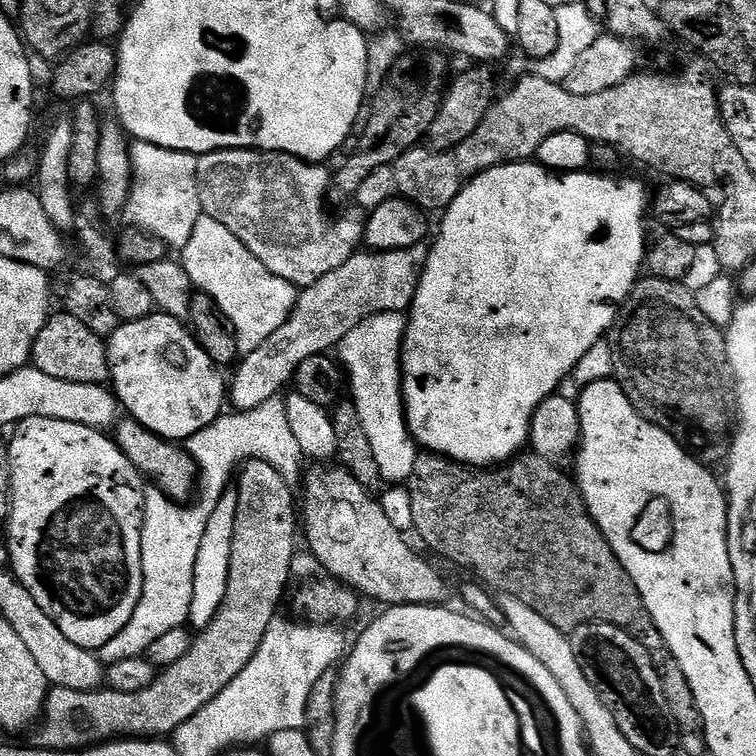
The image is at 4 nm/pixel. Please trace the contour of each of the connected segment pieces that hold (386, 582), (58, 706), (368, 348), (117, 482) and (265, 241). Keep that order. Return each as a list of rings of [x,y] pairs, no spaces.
[[[312,467],[307,469],[302,484],[302,532],[308,535],[307,547],[316,556],[321,569],[361,597],[377,600],[380,606],[443,605],[448,596],[447,582],[428,561],[416,556],[415,550],[396,529],[395,522],[372,497],[375,495],[344,468]]]
[[[253,458],[239,469],[235,489],[238,494],[238,518],[234,518],[234,542],[230,546],[230,578],[226,582],[226,598],[222,598],[218,614],[214,614],[214,618],[206,627],[199,629],[186,654],[174,665],[163,669],[157,675],[156,681],[146,686],[146,690],[122,694],[107,686],[94,692],[49,687],[42,715],[30,732],[31,747],[45,748],[50,754],[76,754],[82,748],[91,748],[121,738],[171,737],[178,730],[178,726],[194,719],[203,708],[219,701],[220,697],[251,669],[248,668],[251,664],[253,667],[254,661],[261,655],[271,620],[278,616],[276,607],[284,600],[288,580],[293,579],[291,562],[298,553],[298,504],[297,501],[296,504],[292,501],[293,485],[282,478],[275,463],[264,458]]]
[[[383,312],[354,326],[338,349],[346,388],[352,391],[350,403],[358,410],[362,430],[366,430],[366,438],[370,438],[374,459],[384,478],[412,476],[418,455],[418,445],[408,428],[408,415],[404,413],[404,376],[400,373],[400,354],[404,350],[407,329],[408,318],[405,313]]]
[[[30,418],[15,425],[13,436],[10,436],[8,457],[12,471],[12,511],[8,513],[6,539],[8,541],[8,559],[11,571],[26,590],[34,598],[34,602],[47,616],[56,623],[58,630],[74,642],[74,646],[82,646],[89,650],[98,650],[110,642],[130,622],[134,614],[134,606],[138,606],[138,598],[142,598],[142,526],[144,525],[144,489],[145,477],[133,466],[130,458],[122,454],[111,435],[101,429],[82,426],[78,422],[62,422],[58,418]]]
[[[225,148],[222,152],[206,152],[199,157],[198,170],[196,171],[201,213],[214,218],[214,222],[222,222],[222,226],[226,226],[226,230],[230,230],[230,234],[234,234],[234,238],[238,238],[238,242],[242,242],[242,246],[246,246],[246,250],[250,250],[250,254],[254,254],[254,258],[258,258],[258,262],[262,262],[262,266],[266,266],[266,270],[270,270],[270,274],[290,282],[297,290],[309,288],[314,282],[318,282],[318,278],[322,278],[322,274],[330,274],[330,270],[338,270],[338,266],[342,266],[342,262],[349,260],[364,244],[364,221],[366,216],[363,211],[344,212],[337,220],[331,220],[328,217],[327,210],[329,211],[329,209],[326,207],[326,201],[330,172],[329,169],[324,168],[327,167],[323,163],[300,160],[297,156],[291,156],[285,152],[262,152],[254,148]]]

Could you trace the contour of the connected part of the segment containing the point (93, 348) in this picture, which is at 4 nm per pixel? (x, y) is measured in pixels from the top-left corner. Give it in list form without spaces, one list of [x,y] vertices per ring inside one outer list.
[[[63,310],[49,315],[46,326],[42,326],[32,347],[30,364],[31,367],[42,370],[42,374],[50,374],[50,378],[62,378],[62,382],[107,385],[110,380],[105,337],[94,334],[94,330],[82,326],[78,318]]]

